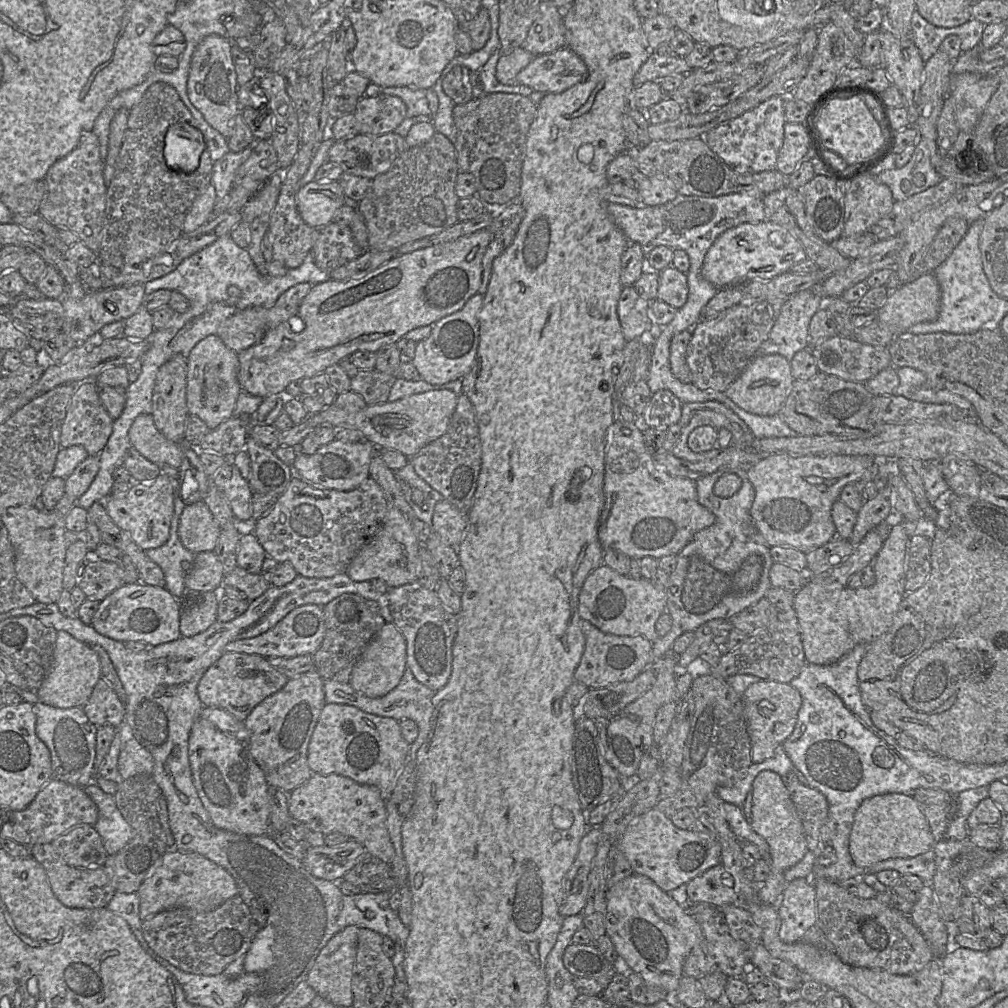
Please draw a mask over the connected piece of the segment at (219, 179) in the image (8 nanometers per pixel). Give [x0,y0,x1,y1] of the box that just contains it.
[211,141,255,200]

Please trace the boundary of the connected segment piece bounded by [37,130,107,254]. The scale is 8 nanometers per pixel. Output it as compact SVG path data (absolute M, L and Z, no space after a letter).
M93 130L84 131L77 146L52 164L43 179L47 182L47 191L37 213L56 228L66 227L73 231L97 254L104 226L107 187L100 143Z

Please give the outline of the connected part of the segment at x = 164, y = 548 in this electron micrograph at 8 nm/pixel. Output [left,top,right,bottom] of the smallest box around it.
[145,487,195,599]

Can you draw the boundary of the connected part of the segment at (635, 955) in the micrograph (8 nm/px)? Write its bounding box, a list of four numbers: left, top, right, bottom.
[605,874,702,997]

